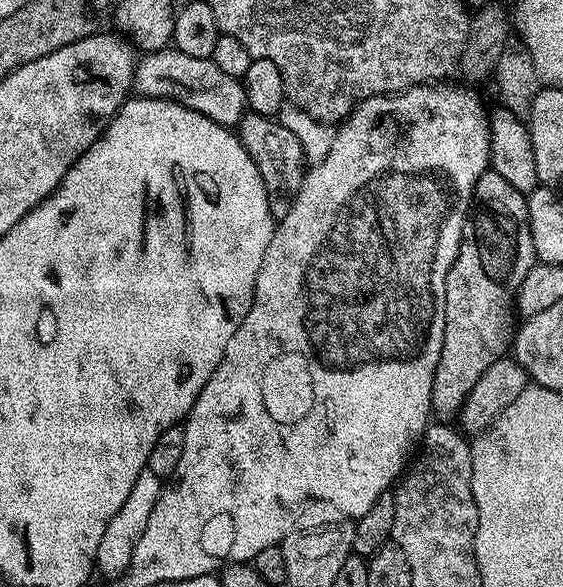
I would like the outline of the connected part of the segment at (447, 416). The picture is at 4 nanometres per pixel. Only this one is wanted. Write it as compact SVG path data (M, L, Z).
M493 171L482 173L474 188L472 224L462 238L462 245L458 248L458 254L444 283L444 339L430 396L433 416L439 422L450 423L457 418L466 402L466 396L470 394L472 387L476 387L476 379L480 379L480 375L484 375L484 371L488 371L488 367L511 348L512 334L516 329L515 322L510 322L512 302L517 298L518 288L524 283L528 271L536 263L526 198L527 194L516 191L512 183Z

